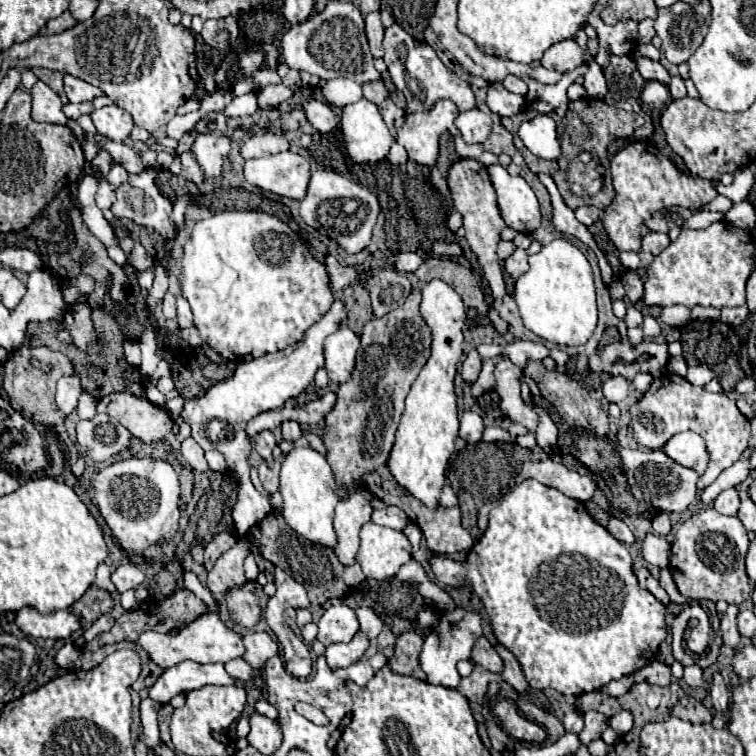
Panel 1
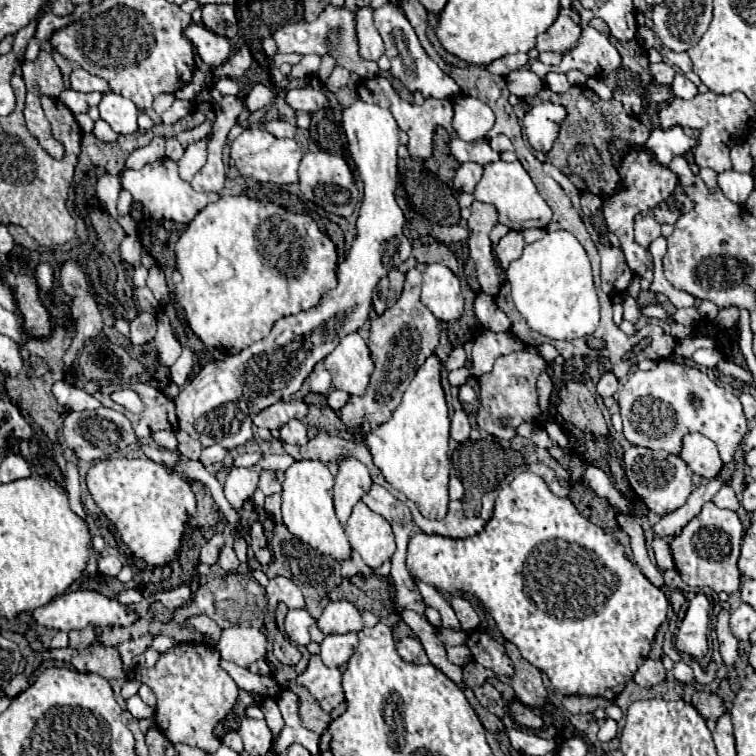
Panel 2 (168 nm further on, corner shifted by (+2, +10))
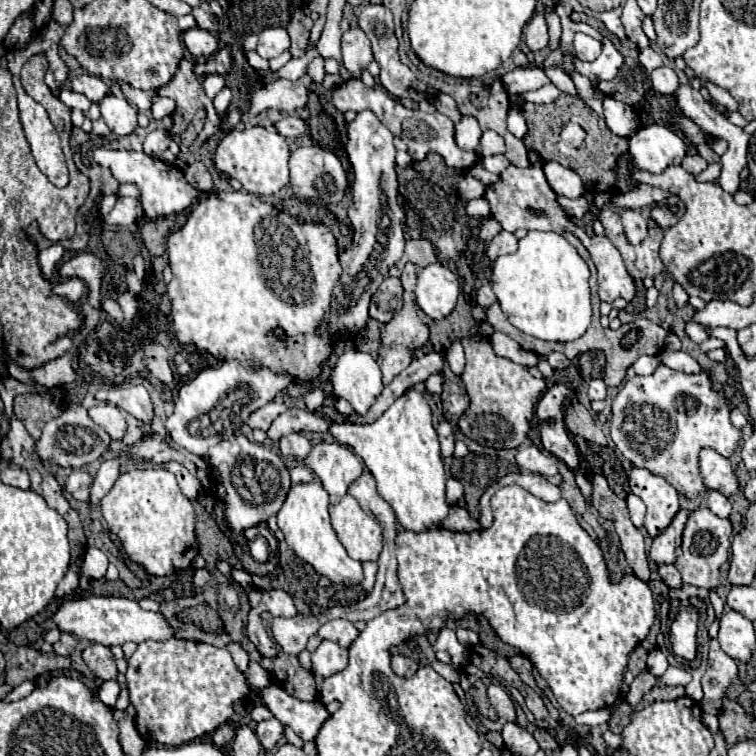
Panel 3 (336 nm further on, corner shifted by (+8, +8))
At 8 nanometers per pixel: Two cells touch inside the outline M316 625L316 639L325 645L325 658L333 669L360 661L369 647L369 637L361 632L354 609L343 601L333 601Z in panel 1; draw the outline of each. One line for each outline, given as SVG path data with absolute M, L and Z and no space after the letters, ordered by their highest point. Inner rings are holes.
M333 601L319 619L316 639L325 647L333 643L349 642L360 631L354 609L343 601Z
M360 630L349 642L328 645L324 652L327 664L333 669L349 667L356 661L360 661L369 647L369 642L369 637Z

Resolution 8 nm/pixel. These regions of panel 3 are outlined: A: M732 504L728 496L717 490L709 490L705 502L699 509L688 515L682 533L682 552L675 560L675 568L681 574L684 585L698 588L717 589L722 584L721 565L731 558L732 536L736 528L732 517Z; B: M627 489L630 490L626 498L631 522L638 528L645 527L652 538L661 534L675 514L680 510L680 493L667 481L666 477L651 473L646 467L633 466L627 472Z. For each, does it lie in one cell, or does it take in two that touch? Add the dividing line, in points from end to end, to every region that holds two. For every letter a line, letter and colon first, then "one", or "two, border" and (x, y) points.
A: two, border (703, 504), (719, 516), (730, 518)
B: two, border (630, 492), (633, 492), (645, 505), (644, 526)

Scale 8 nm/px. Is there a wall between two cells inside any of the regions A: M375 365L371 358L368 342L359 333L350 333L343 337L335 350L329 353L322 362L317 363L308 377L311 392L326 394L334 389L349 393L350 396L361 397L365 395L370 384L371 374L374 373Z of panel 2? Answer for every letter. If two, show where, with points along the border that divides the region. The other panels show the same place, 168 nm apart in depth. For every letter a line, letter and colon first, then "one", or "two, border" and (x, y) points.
A: two, border (322, 362), (330, 375), (332, 387)

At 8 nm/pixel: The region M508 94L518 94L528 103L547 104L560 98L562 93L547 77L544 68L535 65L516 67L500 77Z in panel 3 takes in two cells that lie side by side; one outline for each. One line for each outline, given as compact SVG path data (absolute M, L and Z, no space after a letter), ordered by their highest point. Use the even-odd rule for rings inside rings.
M535 65L516 67L500 77L508 94L520 94L525 91L537 90L545 84L552 84L544 68Z
M545 84L545 86L532 91L525 91L525 93L518 94L520 99L528 103L537 104L547 104L553 103L553 101L560 98L560 93L562 93L555 85Z

